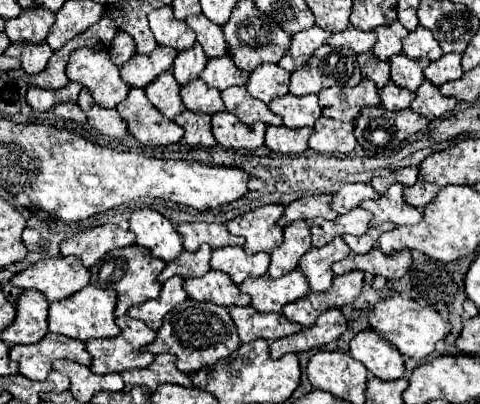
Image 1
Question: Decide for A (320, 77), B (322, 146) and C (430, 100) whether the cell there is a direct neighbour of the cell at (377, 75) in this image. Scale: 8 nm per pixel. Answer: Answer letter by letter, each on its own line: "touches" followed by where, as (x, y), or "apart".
A: touches (359, 67)
B: apart
C: apart

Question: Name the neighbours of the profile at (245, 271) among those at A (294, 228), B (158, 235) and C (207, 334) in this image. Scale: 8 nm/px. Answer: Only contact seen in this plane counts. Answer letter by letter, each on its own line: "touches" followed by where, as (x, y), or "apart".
A: touches (269, 263)
B: apart
C: apart

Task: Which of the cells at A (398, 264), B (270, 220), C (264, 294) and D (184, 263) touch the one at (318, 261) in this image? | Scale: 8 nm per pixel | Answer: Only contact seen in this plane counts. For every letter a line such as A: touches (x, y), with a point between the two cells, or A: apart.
A: touches (336, 262)
B: apart
C: touches (306, 278)
D: apart

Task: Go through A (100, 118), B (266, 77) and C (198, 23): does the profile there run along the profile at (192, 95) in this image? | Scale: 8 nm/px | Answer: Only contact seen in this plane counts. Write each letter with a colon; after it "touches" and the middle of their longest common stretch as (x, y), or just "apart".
A: apart
B: apart
C: apart

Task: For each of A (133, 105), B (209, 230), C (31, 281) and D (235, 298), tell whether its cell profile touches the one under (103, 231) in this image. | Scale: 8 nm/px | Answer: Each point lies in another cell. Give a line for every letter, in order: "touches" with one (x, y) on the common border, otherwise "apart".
A: apart
B: apart
C: touches (76, 257)
D: apart

